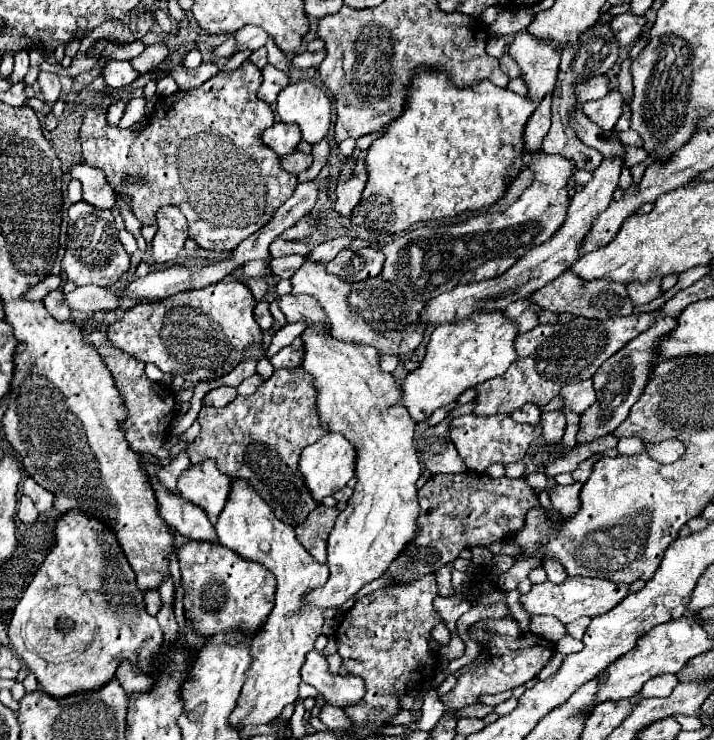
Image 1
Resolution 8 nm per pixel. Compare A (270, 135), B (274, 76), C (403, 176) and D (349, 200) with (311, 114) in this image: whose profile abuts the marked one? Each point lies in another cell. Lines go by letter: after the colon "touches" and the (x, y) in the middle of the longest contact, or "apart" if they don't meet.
A: touches (294, 124)
B: touches (280, 91)
C: apart
D: apart

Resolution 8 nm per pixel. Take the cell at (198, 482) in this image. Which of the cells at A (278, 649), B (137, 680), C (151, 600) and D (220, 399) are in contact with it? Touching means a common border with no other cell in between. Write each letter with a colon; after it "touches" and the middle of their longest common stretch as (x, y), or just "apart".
A: touches (225, 503)
B: apart
C: apart
D: apart

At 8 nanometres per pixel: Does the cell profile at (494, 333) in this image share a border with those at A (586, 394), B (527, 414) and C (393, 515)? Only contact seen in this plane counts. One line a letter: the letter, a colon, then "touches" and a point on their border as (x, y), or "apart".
A: apart
B: apart
C: touches (405, 407)

